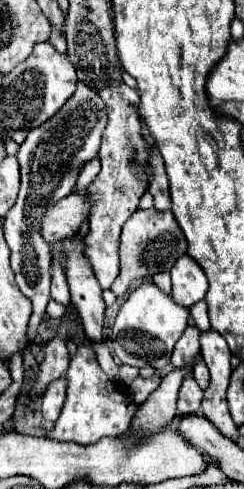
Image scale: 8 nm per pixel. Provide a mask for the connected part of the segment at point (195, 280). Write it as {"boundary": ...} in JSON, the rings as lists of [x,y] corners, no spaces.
{"boundary":[[[188,254],[180,256],[170,270],[172,274],[172,298],[176,304],[190,308],[206,296],[208,282],[200,264]]]}

